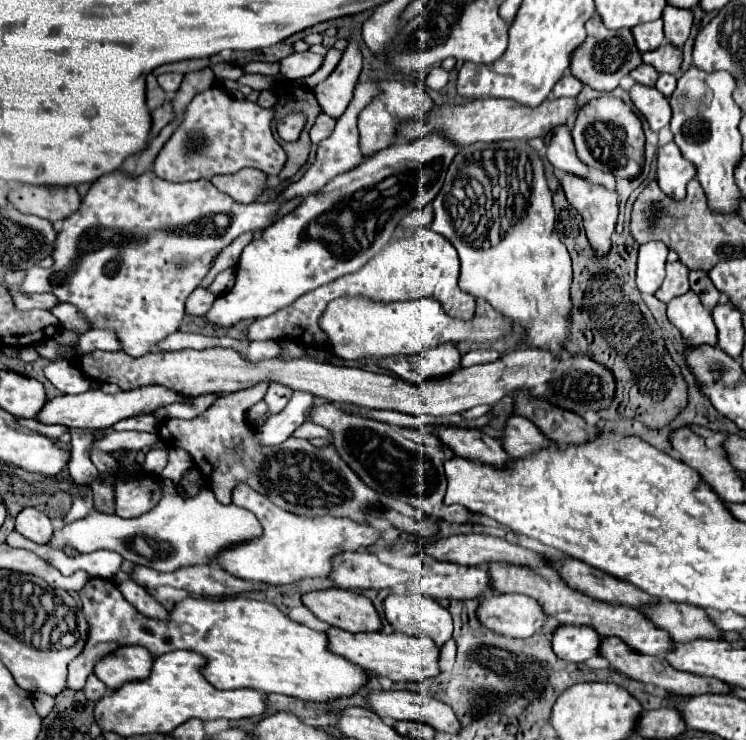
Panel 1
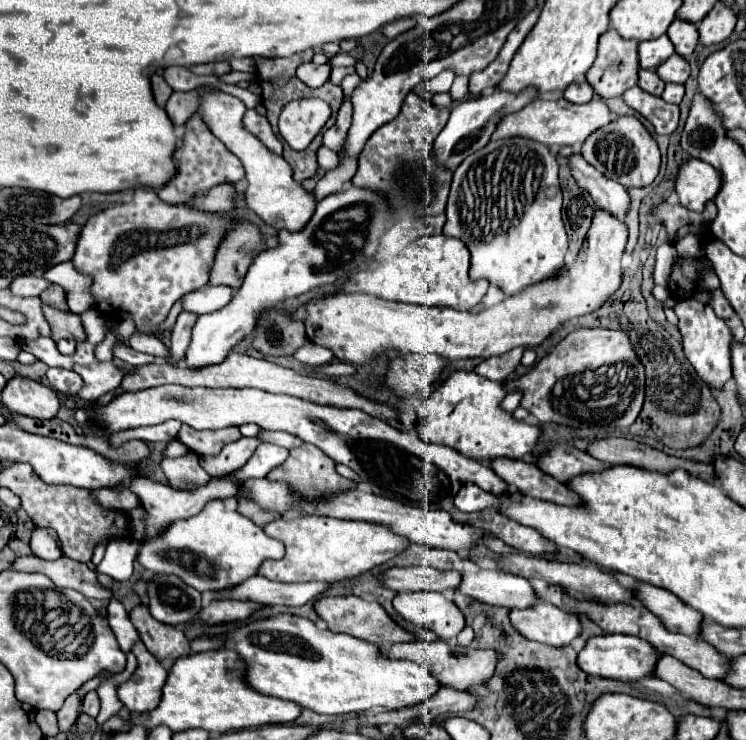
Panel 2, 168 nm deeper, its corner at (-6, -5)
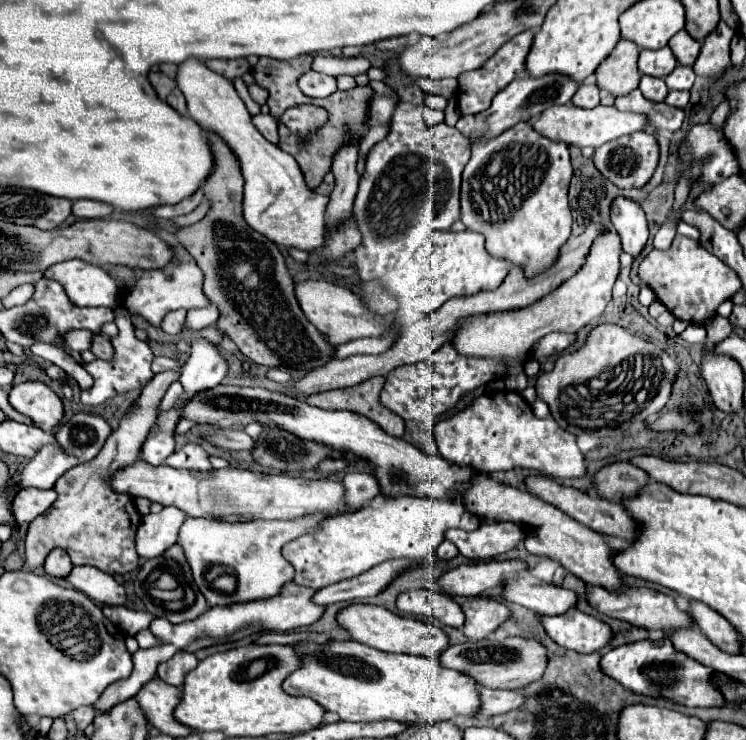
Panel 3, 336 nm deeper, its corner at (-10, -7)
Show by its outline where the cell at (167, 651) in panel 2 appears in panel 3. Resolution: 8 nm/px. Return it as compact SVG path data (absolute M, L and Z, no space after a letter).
M181 650L181 652L177 652L171 660L159 664L159 668L157 668L157 678L163 680L163 682L167 682L167 684L171 684L171 686L181 688L185 676L187 676L187 672L191 672L191 670L197 666L197 662L199 662L199 660L195 658L195 654Z

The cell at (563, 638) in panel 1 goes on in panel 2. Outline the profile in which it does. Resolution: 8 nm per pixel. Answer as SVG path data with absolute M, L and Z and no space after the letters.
M625 634L591 636L587 644L583 646L583 650L577 654L577 662L583 672L593 674L593 676L603 676L603 678L625 680L625 682L651 676L651 670L655 668L657 658L659 658L659 652L651 644L635 636L625 636Z

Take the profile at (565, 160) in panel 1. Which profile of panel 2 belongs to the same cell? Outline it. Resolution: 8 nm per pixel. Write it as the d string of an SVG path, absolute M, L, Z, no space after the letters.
M579 152L569 156L569 166L571 166L571 176L583 190L591 194L597 208L603 208L623 218L623 214L629 208L629 194L619 182L605 178L605 174L599 174L599 170L591 168L591 164L587 164Z

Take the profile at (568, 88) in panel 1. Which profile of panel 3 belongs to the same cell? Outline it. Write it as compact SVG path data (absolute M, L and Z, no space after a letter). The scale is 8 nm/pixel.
M581 84L571 102L579 108L595 108L599 104L599 88L595 84Z

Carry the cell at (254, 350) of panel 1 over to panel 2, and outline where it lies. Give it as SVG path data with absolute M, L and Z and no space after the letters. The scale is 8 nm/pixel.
M307 342L303 348L299 348L293 358L305 366L323 366L323 364L329 364L333 360L333 352L323 348L323 346L317 346L313 342Z

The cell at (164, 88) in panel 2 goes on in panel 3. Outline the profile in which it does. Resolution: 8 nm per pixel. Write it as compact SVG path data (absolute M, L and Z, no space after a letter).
M155 68L149 72L149 82L151 82L151 86L155 88L155 92L159 94L159 98L161 98L161 100L165 100L165 98L169 96L169 92L177 86L177 84L175 84L175 80L171 80L169 76L165 76L165 74L157 72Z

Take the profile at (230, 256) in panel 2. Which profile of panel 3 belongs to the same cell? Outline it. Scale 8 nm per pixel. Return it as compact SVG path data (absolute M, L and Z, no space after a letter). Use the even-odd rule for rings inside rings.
M215 132L207 134L215 154L215 170L203 186L209 200L209 212L193 226L173 234L175 242L185 244L187 252L203 270L203 292L221 312L219 330L229 336L239 350L255 364L275 368L315 370L325 366L335 352L325 336L305 318L293 292L293 278L285 266L279 248L259 232L251 230L243 220L243 174L233 150ZM251 274L251 276L249 276Z

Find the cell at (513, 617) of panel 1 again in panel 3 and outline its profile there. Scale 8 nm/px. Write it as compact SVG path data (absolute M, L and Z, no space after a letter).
M577 608L561 616L545 616L543 626L559 646L583 654L607 648L615 636L611 626L607 626L603 620Z

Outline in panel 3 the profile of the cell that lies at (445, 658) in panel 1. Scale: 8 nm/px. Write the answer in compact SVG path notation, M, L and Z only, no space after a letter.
M485 596L463 602L463 612L465 612L463 634L469 640L487 638L503 624L503 620L511 618L511 610L505 604Z

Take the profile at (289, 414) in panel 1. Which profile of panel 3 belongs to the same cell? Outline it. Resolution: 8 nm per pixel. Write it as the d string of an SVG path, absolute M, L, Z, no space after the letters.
M173 506L163 508L159 514L143 516L135 536L135 548L139 556L145 560L161 556L169 546L177 542L177 534L185 518L187 516Z

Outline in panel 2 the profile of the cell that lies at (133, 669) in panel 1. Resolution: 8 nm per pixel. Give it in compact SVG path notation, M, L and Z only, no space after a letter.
M143 642L135 646L135 656L135 680L127 680L117 686L117 696L125 708L129 708L129 712L147 712L159 704L167 670L159 660L153 658Z

